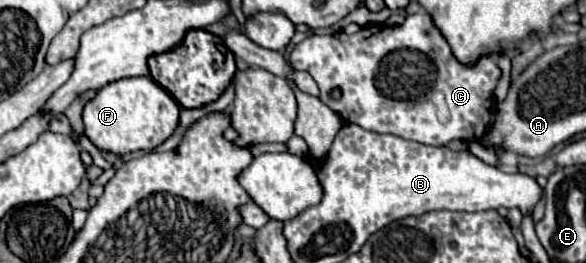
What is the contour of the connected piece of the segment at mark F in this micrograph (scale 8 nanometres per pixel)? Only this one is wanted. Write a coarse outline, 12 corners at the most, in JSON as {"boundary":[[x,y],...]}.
{"boundary":[[149,76],[103,86],[83,108],[103,152],[153,150],[179,104]]}

